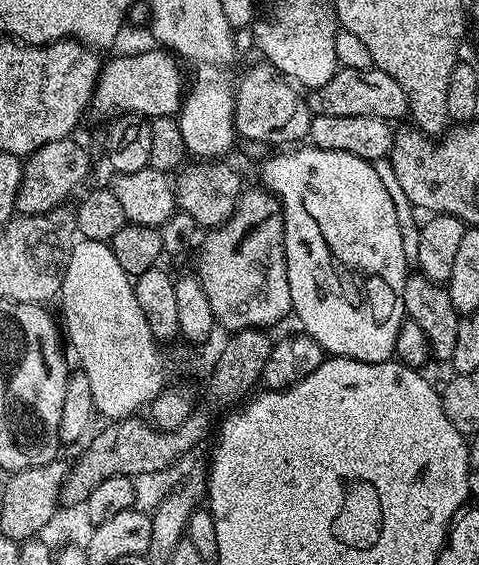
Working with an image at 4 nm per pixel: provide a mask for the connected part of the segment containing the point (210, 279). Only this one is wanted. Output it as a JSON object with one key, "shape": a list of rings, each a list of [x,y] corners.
{"shape":[[[258,187],[259,189],[248,188],[240,197],[237,207],[233,211],[231,218],[217,229],[212,229],[202,238],[199,249],[199,269],[197,268],[197,276],[201,287],[205,287],[205,295],[209,295],[209,307],[213,307],[213,315],[216,322],[220,326],[223,325],[227,331],[238,331],[240,329],[262,329],[266,330],[267,325],[275,325],[282,319],[286,313],[292,312],[291,308],[291,292],[289,291],[289,279],[287,278],[287,260],[285,259],[285,247],[283,246],[283,206],[279,204],[279,198],[274,193],[266,188]]]}

